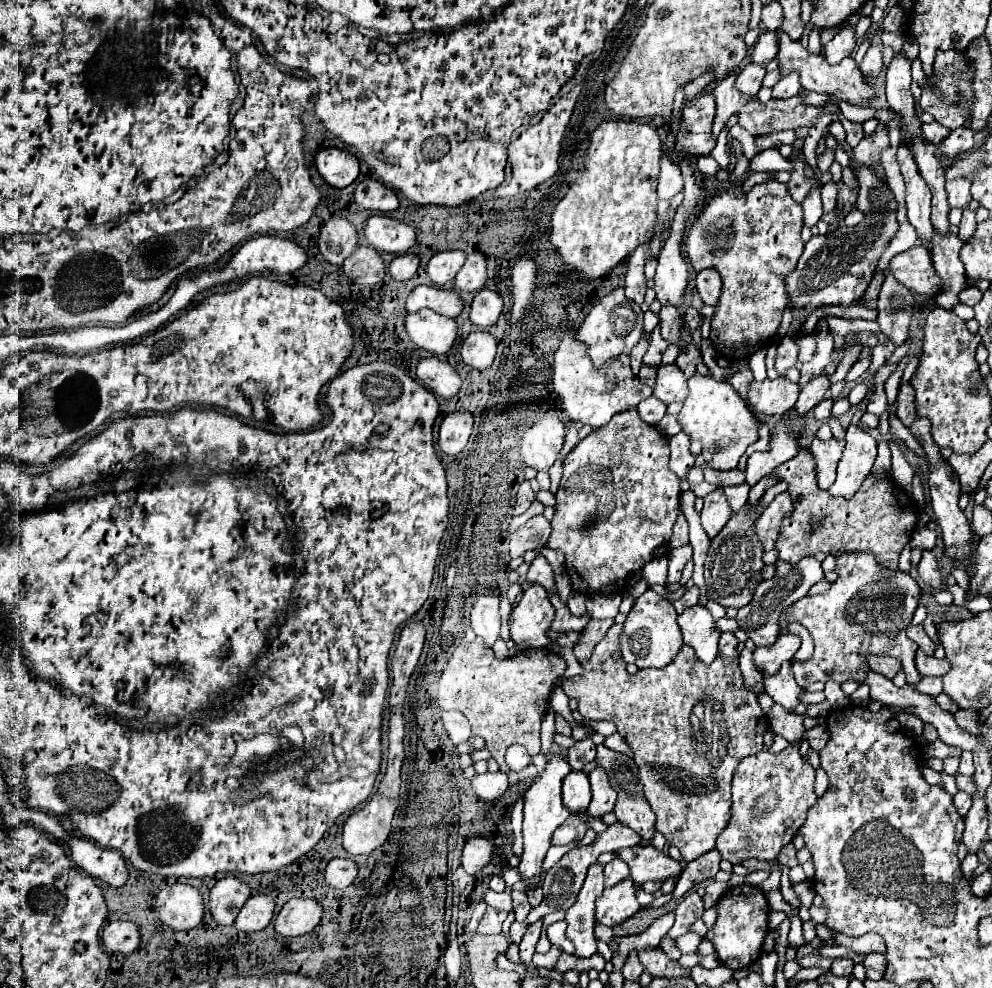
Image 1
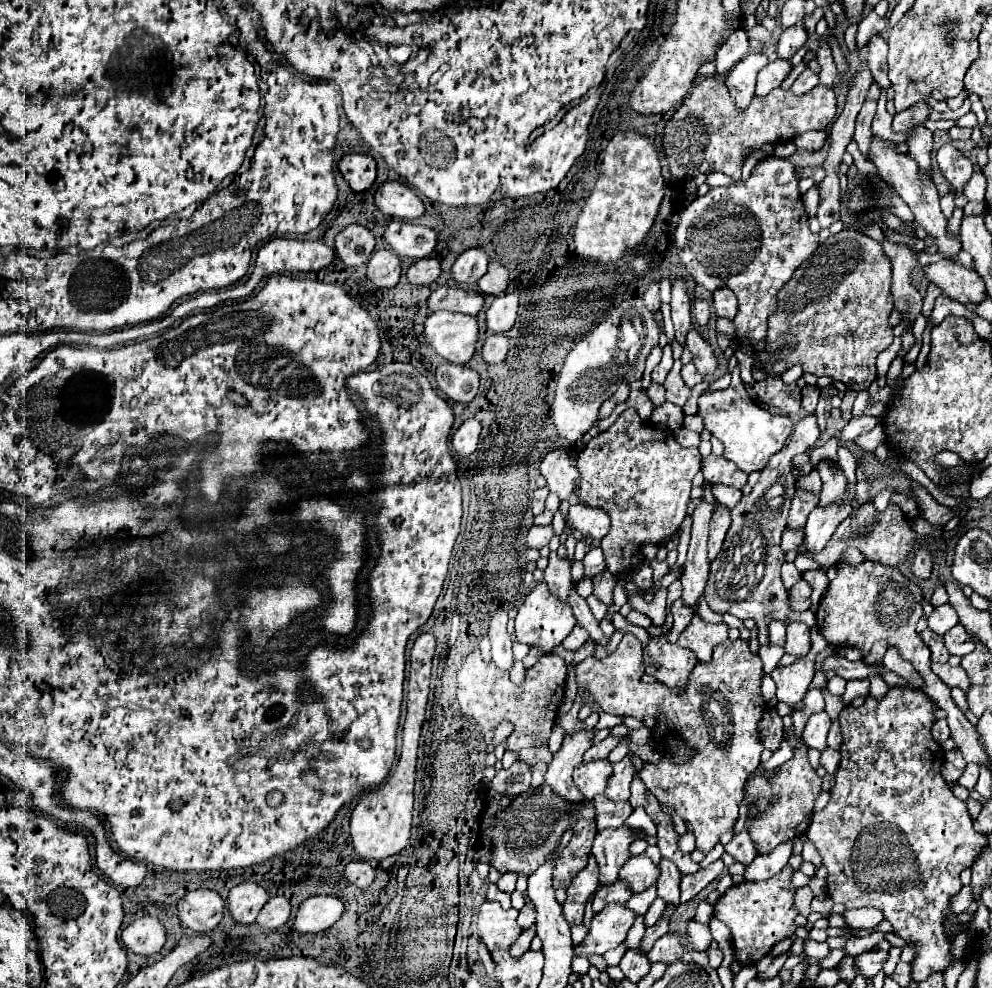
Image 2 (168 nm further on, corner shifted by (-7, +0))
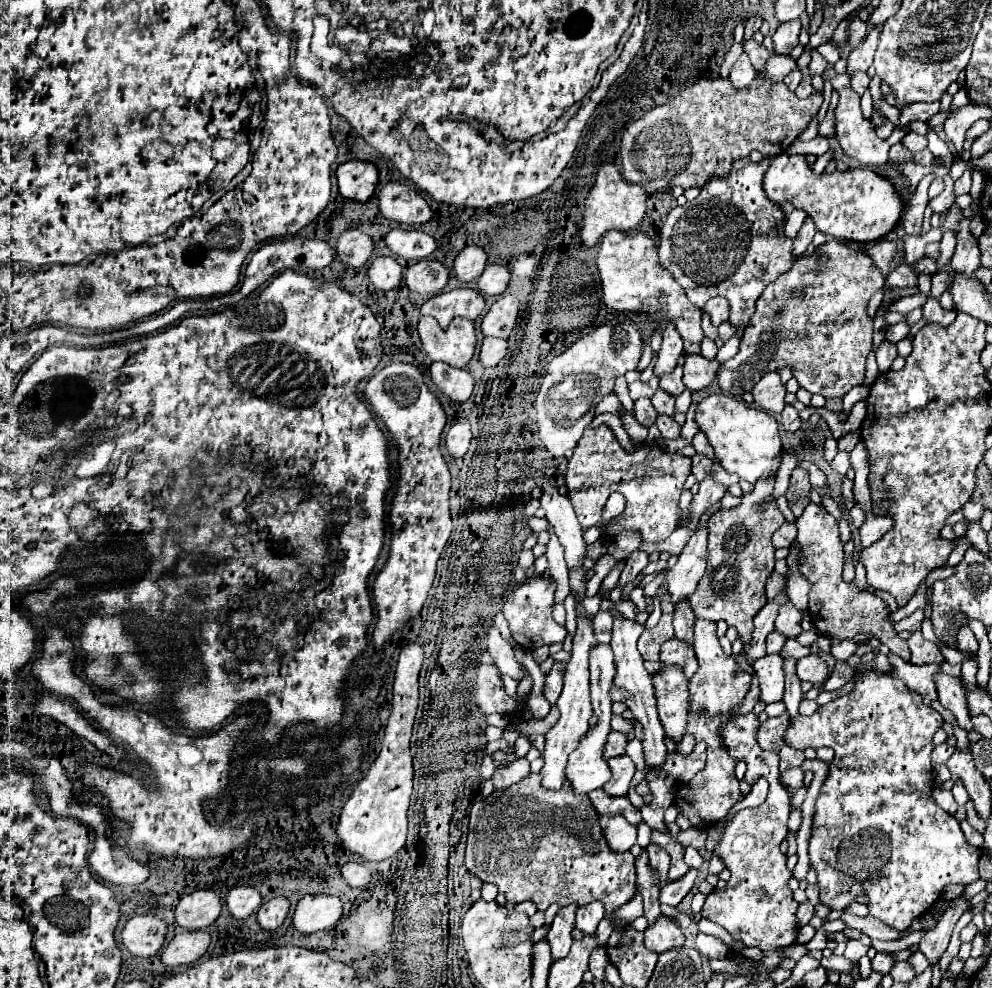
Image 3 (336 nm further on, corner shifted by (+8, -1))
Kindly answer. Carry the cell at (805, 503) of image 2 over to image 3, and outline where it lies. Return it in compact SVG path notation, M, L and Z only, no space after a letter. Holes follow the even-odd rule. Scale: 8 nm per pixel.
M796 467L792 477L790 477L790 487L788 487L788 493L786 493L790 509L794 511L796 517L802 513L800 509L804 509L806 503L808 503L806 497L802 497L802 493L810 493L810 489L812 487L810 487L810 481L808 481L808 473L804 469Z

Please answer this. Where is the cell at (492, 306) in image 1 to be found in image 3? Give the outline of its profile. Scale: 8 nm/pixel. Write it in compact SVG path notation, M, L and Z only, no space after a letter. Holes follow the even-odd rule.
M500 295L482 317L482 333L492 337L508 337L518 317L518 299L514 295Z

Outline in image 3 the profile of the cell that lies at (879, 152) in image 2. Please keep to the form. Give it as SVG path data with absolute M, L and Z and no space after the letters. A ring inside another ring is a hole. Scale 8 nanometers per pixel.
M832 65L826 69L824 75L832 81L834 89L836 89L838 95L840 95L840 101L838 101L838 107L836 107L836 137L838 137L838 141L840 141L840 147L844 149L844 153L846 153L852 161L856 161L856 163L860 163L860 165L874 165L874 167L884 169L884 167L886 167L886 161L888 161L888 149L890 149L894 143L898 143L902 139L907 132L907 127L903 130L895 129L893 134L891 134L891 139L879 138L878 135L874 133L874 125L872 125L868 119L864 119L864 115L862 115L862 111L860 111L860 97L852 91L852 87L850 87L850 77L848 77L848 75L838 75L838 73L834 73Z

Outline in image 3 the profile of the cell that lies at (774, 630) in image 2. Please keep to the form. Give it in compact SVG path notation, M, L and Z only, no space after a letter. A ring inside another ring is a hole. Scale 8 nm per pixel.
M772 631L766 639L766 653L780 653L782 645L784 645L784 635L780 635L778 631Z

